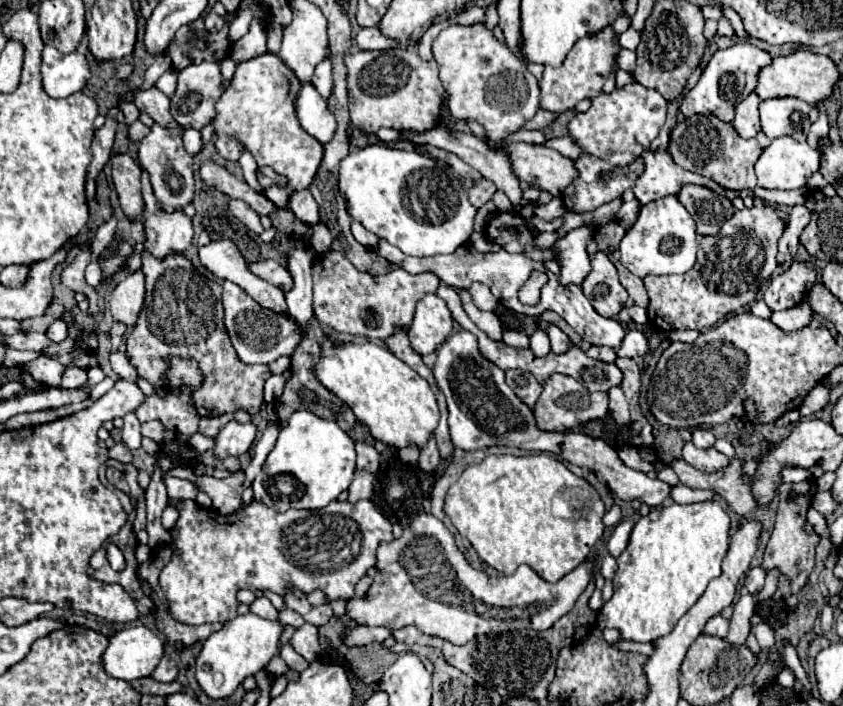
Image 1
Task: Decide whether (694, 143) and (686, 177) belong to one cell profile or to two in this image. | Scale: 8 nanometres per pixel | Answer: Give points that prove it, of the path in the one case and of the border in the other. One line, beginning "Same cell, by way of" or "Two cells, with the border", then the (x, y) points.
Two cells, with the border (667, 151), (674, 159), (674, 162), (679, 167), (684, 168), (684, 170), (711, 178), (723, 189), (739, 190), (743, 193)

